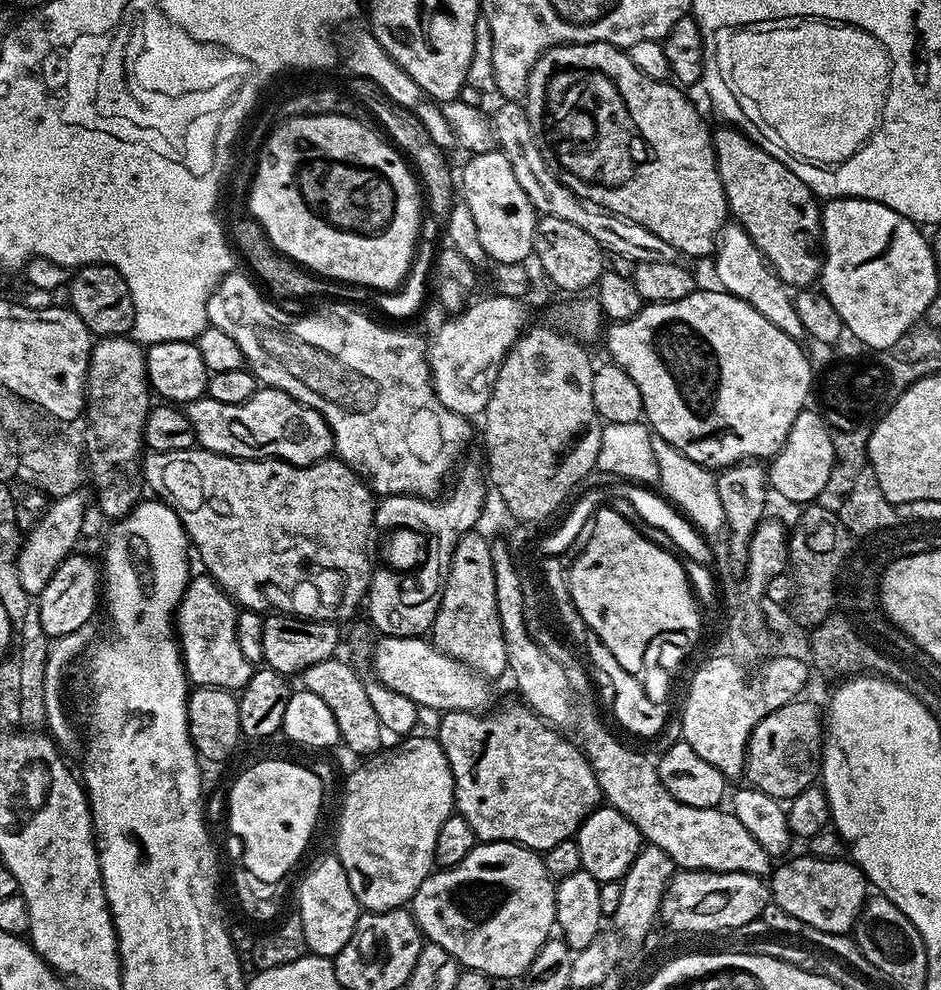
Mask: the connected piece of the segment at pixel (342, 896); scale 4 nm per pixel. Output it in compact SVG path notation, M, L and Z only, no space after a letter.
M328 854L305 874L300 884L298 914L302 918L302 930L306 930L308 951L313 956L335 958L356 933L362 909L354 898L354 890L350 890L350 878L346 878L346 870L342 870L342 862L335 855Z

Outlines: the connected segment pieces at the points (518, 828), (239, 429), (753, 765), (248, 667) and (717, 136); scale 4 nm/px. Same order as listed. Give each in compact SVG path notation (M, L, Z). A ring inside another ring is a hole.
M515 703L487 714L443 713L439 717L438 739L454 774L455 811L466 818L466 822L470 822L470 830L474 830L477 841L493 844L505 840L543 854L550 850L550 846L558 846L558 842L573 839L580 831L580 823L598 807L602 797L594 770L589 766L583 751L573 741L572 745L566 737L559 736L556 733L559 731L527 704Z
M261 386L244 404L226 406L207 398L187 405L190 426L194 426L196 443L207 452L236 456L239 460L284 460L299 468L327 460L336 443L330 426L318 410L298 402L281 388Z
M805 698L791 700L786 706L766 714L750 734L744 763L747 783L781 802L791 801L802 790L813 787L820 776L824 726L822 708Z
M193 575L189 579L184 597L176 607L174 617L174 631L180 645L180 655L184 658L184 673L197 688L225 688L227 692L239 693L240 689L246 686L246 682L250 682L254 665L248 661L246 654L242 654L238 644L238 618L240 617L238 605L211 576L199 575Z
M720 126L720 129L717 127L712 133L716 165L722 178L722 190L726 194L731 219L750 234L754 246L758 246L758 250L783 284L792 290L807 289L817 283L822 271L821 205L815 194L806 186L806 182L802 182L802 178L794 174L794 170L786 167L783 160L770 158L770 154L766 154L766 150L762 150L755 139L747 140L744 134L731 126Z

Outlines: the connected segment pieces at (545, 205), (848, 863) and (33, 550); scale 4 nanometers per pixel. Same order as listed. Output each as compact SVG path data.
M504 102L501 105L496 113L491 113L491 129L498 141L499 151L504 153L510 166L514 166L514 178L518 178L522 190L526 190L530 202L536 207L540 216L553 216L563 218L565 222L574 222L574 226L586 230L586 234L590 234L590 238L594 238L594 242L598 242L600 248L614 254L622 254L626 258L635 260L637 264L677 262L678 254L674 250L674 246L662 242L662 238L658 238L658 234L650 234L650 230L646 230L646 226L638 226L638 222L628 220L625 216L616 216L612 212L605 212L603 208L589 206L579 196L564 187L552 175L548 165L544 162L544 156L536 144L532 127L528 121L528 112L524 109L523 103Z
M801 854L790 859L777 863L770 873L771 903L798 918L798 922L806 922L806 926L814 926L814 930L827 932L829 937L851 933L860 919L865 900L870 896L864 871L848 858L823 860Z
M79 491L66 494L51 501L52 505L27 529L26 539L20 546L20 557L16 559L18 578L22 582L22 590L26 590L29 597L36 598L40 591L50 582L51 576L67 556L73 554L77 547L76 539L84 532L84 500Z

